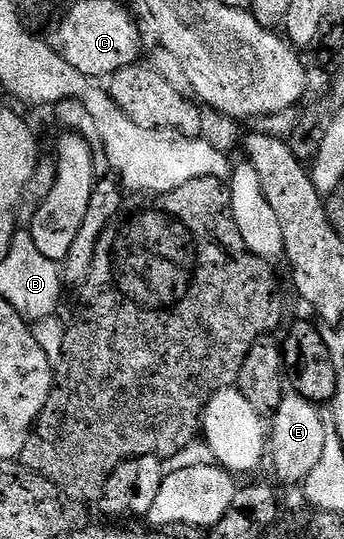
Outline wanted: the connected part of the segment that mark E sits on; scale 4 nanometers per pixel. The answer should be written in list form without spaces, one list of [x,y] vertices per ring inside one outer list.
[[[289,390],[272,415],[272,431],[268,435],[268,459],[272,461],[272,467],[277,479],[284,485],[299,486],[307,479],[308,475],[317,466],[323,454],[326,442],[326,433],[328,431],[328,423],[324,421],[324,417],[319,410],[321,409],[315,402],[304,399],[299,395],[297,390]]]

